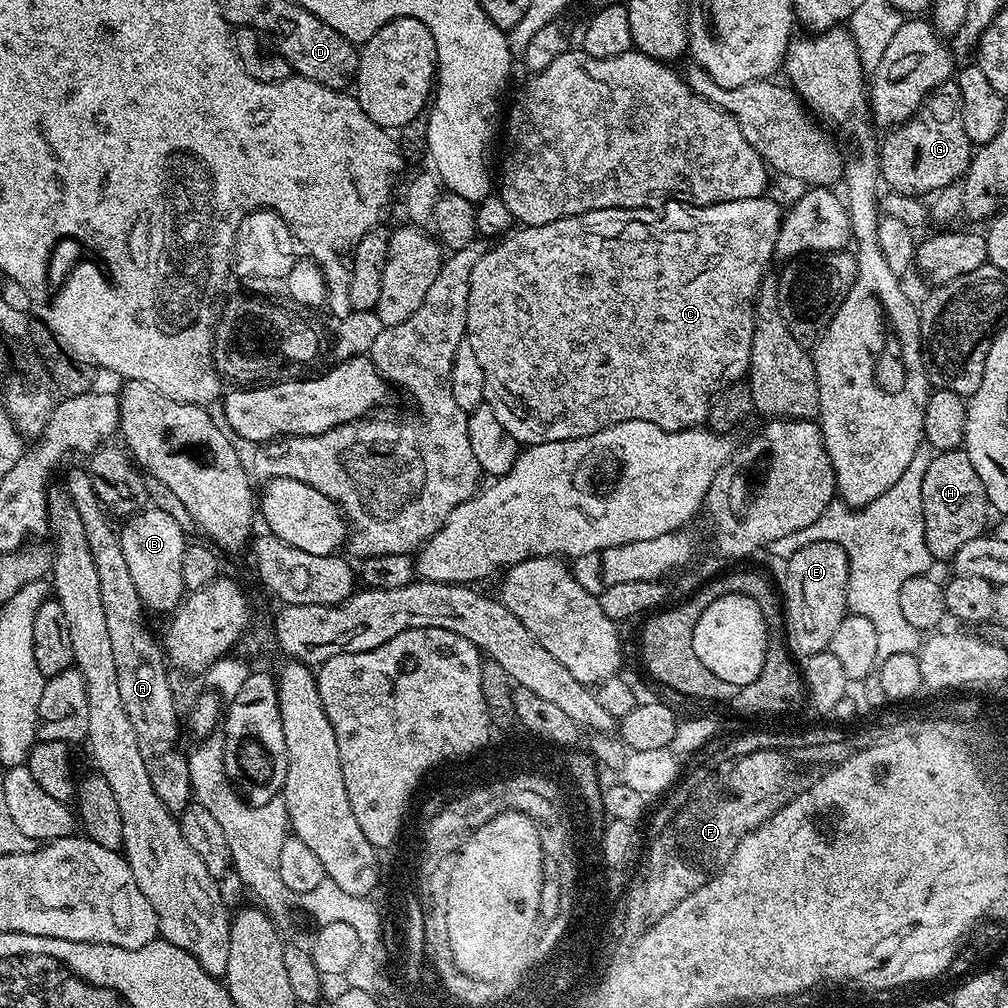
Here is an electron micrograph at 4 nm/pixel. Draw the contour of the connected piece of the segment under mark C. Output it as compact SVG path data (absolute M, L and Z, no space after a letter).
M765 194L753 200L722 202L721 204L711 204L710 206L702 206L701 208L693 208L687 204L669 202L664 205L661 212L655 208L607 208L606 210L590 210L586 214L567 216L554 222L517 227L511 234L505 235L503 239L493 243L491 247L485 250L482 258L478 258L478 262L474 262L474 266L470 270L470 292L468 294L468 305L466 306L466 343L474 350L474 355L478 357L478 363L482 365L484 404L490 410L494 410L494 418L498 422L502 422L502 426L515 438L517 445L527 446L530 444L541 444L542 442L562 442L563 440L573 440L574 438L586 438L590 434L598 434L598 430L606 430L618 422L630 422L631 420L654 422L654 426L662 426L662 430L670 430L671 432L681 432L687 428L703 425L707 421L708 414L718 393L721 390L731 387L734 382L743 381L748 371L750 346L754 338L756 295L760 289L760 283L764 281L765 275L769 271L768 263L774 260L776 256L778 230L780 229L780 221L782 219L782 207L780 208L779 202L771 200L770 197L771 195Z

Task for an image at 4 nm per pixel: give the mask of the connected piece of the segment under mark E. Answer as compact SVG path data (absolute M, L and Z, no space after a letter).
M810 542L810 546L802 546L794 555L783 561L784 577L778 583L778 592L782 597L784 610L784 639L788 651L793 657L803 658L819 652L828 651L830 638L834 638L834 630L838 630L838 622L849 615L848 610L848 559L834 542Z

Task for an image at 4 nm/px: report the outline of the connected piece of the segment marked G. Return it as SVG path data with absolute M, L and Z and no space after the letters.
M954 82L940 84L924 99L920 109L905 124L899 125L887 133L884 141L878 144L881 181L891 191L901 192L907 196L927 197L935 194L943 187L959 181L968 170L968 164L974 155L974 146L966 138L966 130L962 126L962 98L960 88Z

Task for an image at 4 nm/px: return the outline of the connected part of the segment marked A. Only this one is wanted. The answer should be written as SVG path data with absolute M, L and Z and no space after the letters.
M72 468L66 476L64 489L77 507L85 527L87 545L98 573L99 590L102 593L103 610L106 615L106 630L113 649L114 666L117 669L118 690L126 716L134 729L139 752L147 762L154 792L163 805L173 814L179 814L192 800L191 767L189 759L176 751L178 742L178 714L168 678L168 666L163 649L152 638L144 622L145 609L137 587L130 576L129 566L122 555L120 537L110 526L109 517L94 492L93 482L87 469Z

